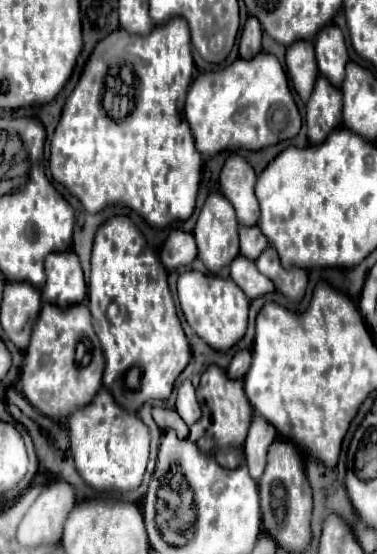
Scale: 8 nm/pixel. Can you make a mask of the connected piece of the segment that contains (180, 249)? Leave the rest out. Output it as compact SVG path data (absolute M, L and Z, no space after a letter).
M171 231L161 249L161 263L167 271L187 267L197 257L197 243L191 233Z

